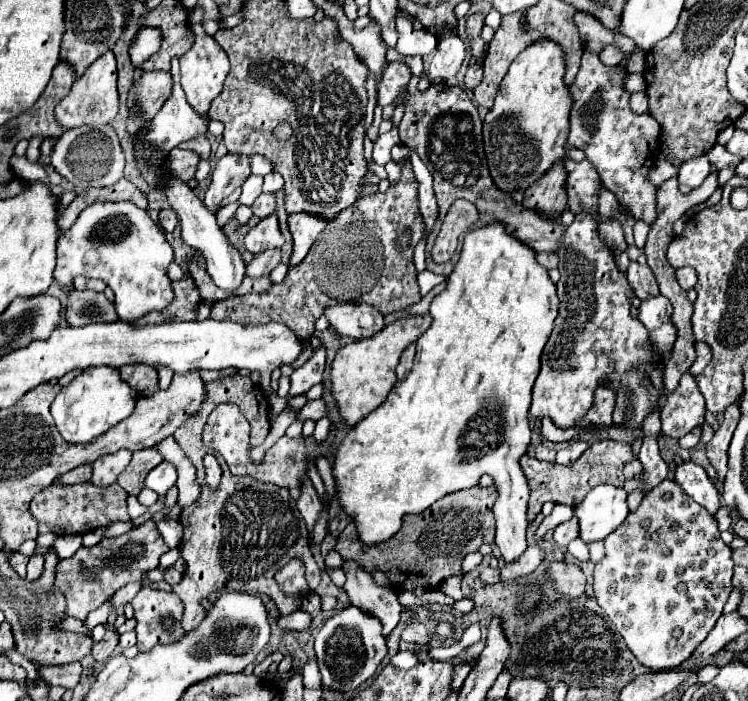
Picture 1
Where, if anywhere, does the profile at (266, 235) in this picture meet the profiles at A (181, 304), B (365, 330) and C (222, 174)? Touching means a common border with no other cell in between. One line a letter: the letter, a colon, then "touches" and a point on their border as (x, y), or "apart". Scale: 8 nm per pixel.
A: apart
B: apart
C: apart

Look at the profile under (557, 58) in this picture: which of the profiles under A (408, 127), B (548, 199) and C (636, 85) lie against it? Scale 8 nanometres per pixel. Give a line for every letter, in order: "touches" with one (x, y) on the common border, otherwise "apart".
A: touches (487, 163)
B: touches (544, 172)
C: apart

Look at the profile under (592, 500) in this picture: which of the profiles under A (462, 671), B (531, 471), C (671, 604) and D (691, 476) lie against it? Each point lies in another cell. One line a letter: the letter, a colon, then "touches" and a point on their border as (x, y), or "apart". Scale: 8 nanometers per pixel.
A: apart
B: touches (596, 486)
C: touches (617, 527)
D: apart

